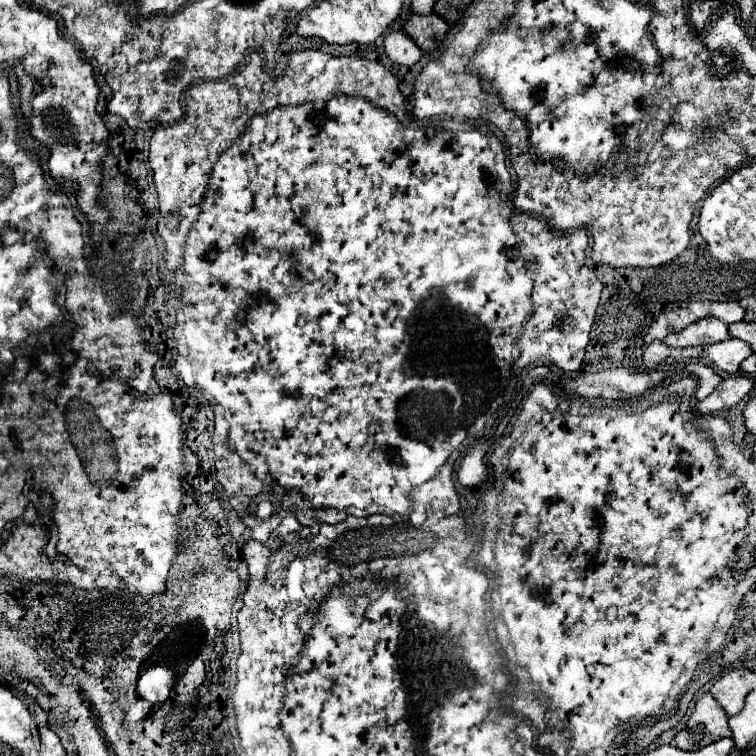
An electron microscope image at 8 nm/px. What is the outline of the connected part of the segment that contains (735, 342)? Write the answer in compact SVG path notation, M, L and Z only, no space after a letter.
M727 339L721 343L713 343L705 349L705 357L721 371L733 375L737 373L743 359L747 359L753 351L749 349L749 343L741 339Z

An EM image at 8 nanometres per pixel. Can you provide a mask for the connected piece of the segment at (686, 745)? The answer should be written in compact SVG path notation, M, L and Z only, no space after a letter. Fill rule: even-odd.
M705 693L697 701L687 727L679 731L677 737L673 739L673 745L691 751L701 749L723 737L731 737L731 729L727 725L727 713L709 693Z

